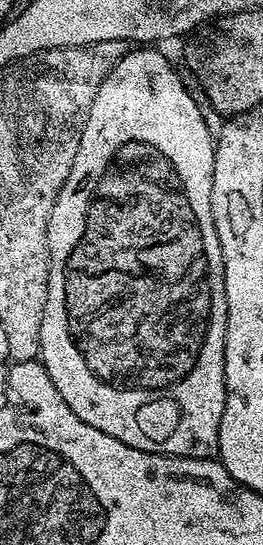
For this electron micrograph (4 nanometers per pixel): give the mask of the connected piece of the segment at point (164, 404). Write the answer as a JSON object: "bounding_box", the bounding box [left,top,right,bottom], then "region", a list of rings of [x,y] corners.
{"bounding_box":[39,46,227,460],"region":[[[137,46],[130,50],[107,74],[103,86],[99,86],[99,94],[95,94],[95,102],[91,102],[91,110],[87,122],[83,126],[83,134],[79,142],[79,154],[75,154],[75,166],[71,166],[71,174],[67,174],[67,182],[63,190],[59,190],[55,206],[51,210],[51,218],[47,222],[47,242],[49,243],[49,281],[47,282],[47,306],[43,306],[43,326],[39,330],[41,355],[39,363],[47,370],[51,382],[55,382],[55,390],[71,406],[87,426],[95,426],[95,430],[103,430],[103,434],[111,434],[111,438],[119,438],[127,446],[144,452],[158,452],[164,456],[190,456],[196,460],[208,460],[217,456],[219,446],[219,422],[223,418],[225,405],[225,327],[227,326],[227,298],[225,297],[225,267],[223,254],[219,246],[219,238],[213,221],[211,210],[211,182],[215,170],[215,136],[207,130],[207,122],[199,115],[194,99],[187,94],[181,81],[181,74],[173,69],[173,64],[161,52],[156,52],[153,46]]]}

